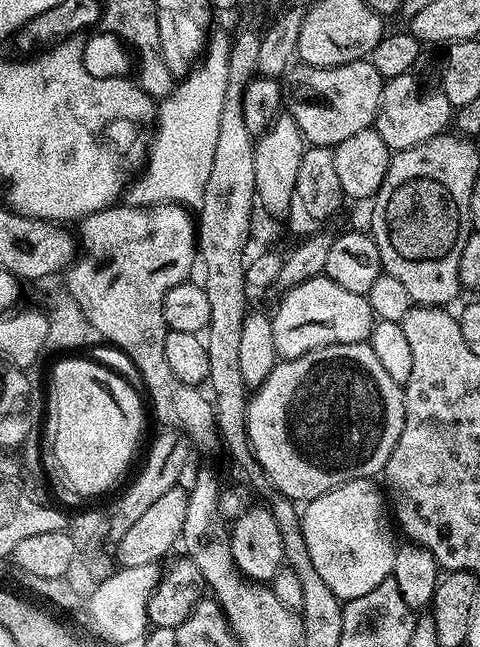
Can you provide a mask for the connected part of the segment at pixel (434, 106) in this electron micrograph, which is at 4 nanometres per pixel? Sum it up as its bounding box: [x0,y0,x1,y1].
[374,72,454,150]

